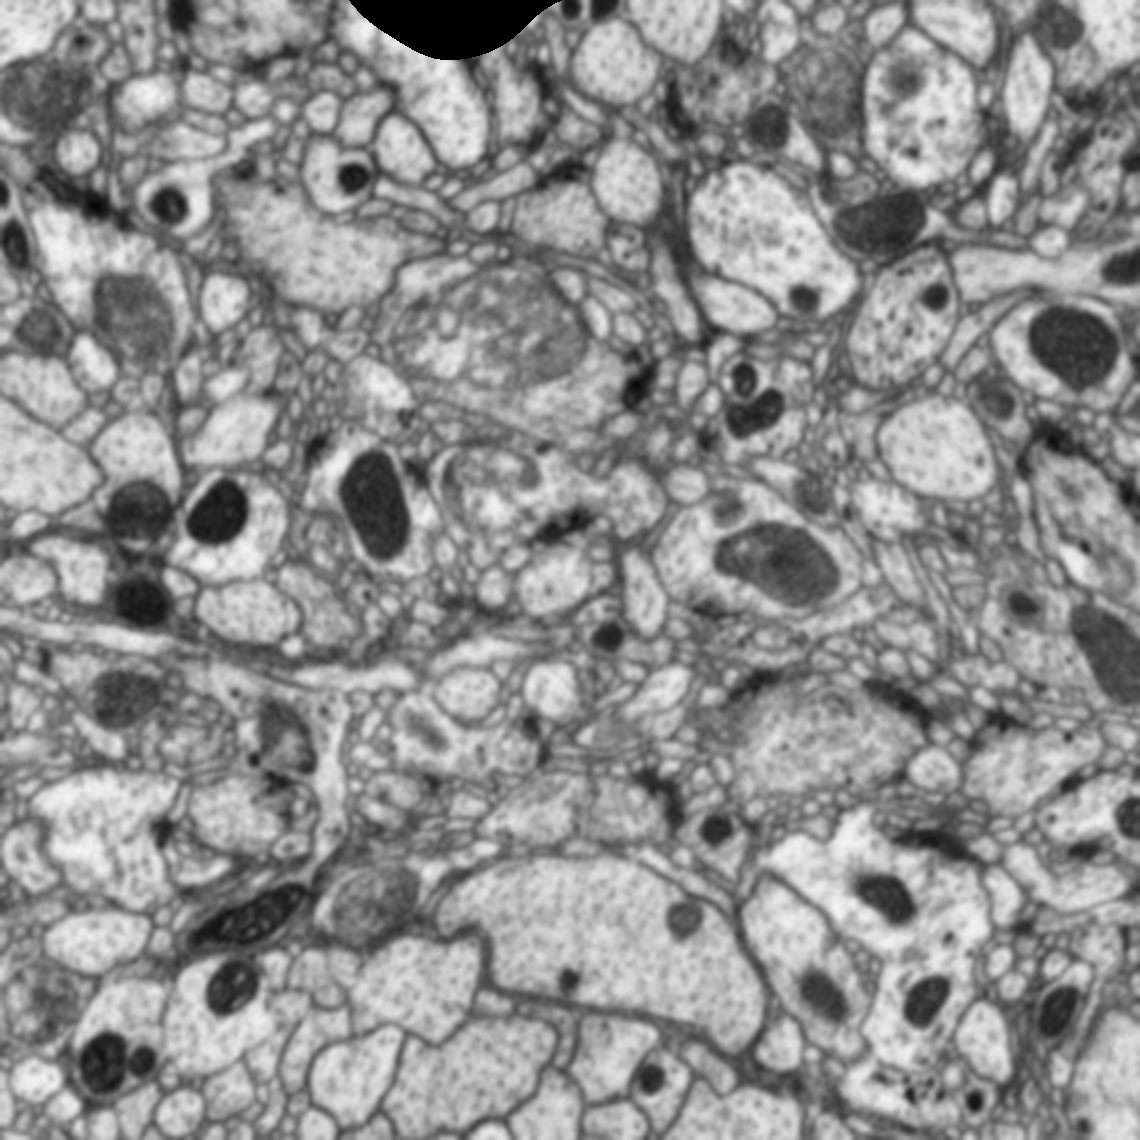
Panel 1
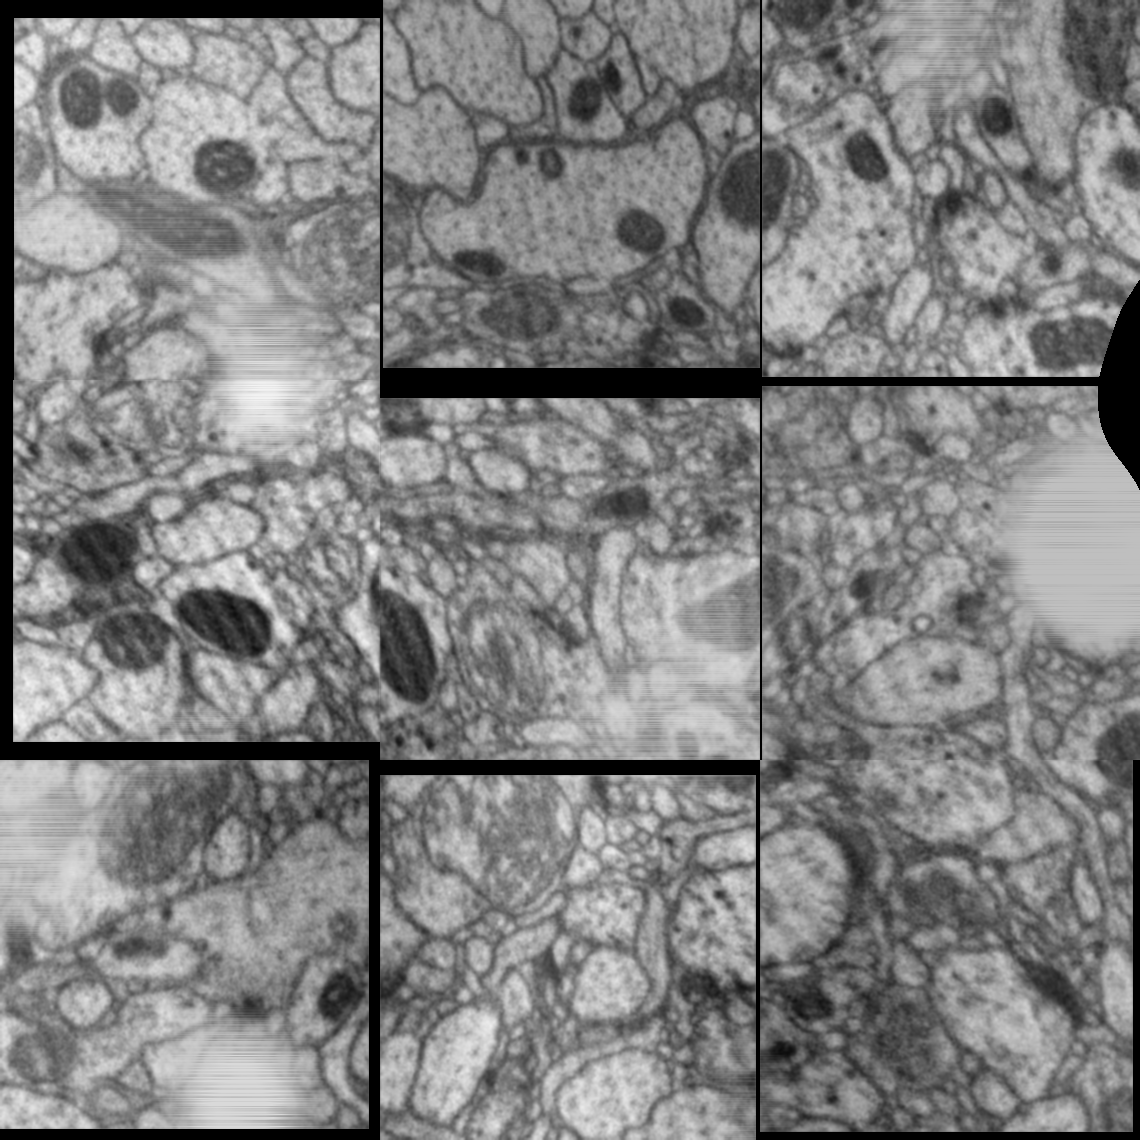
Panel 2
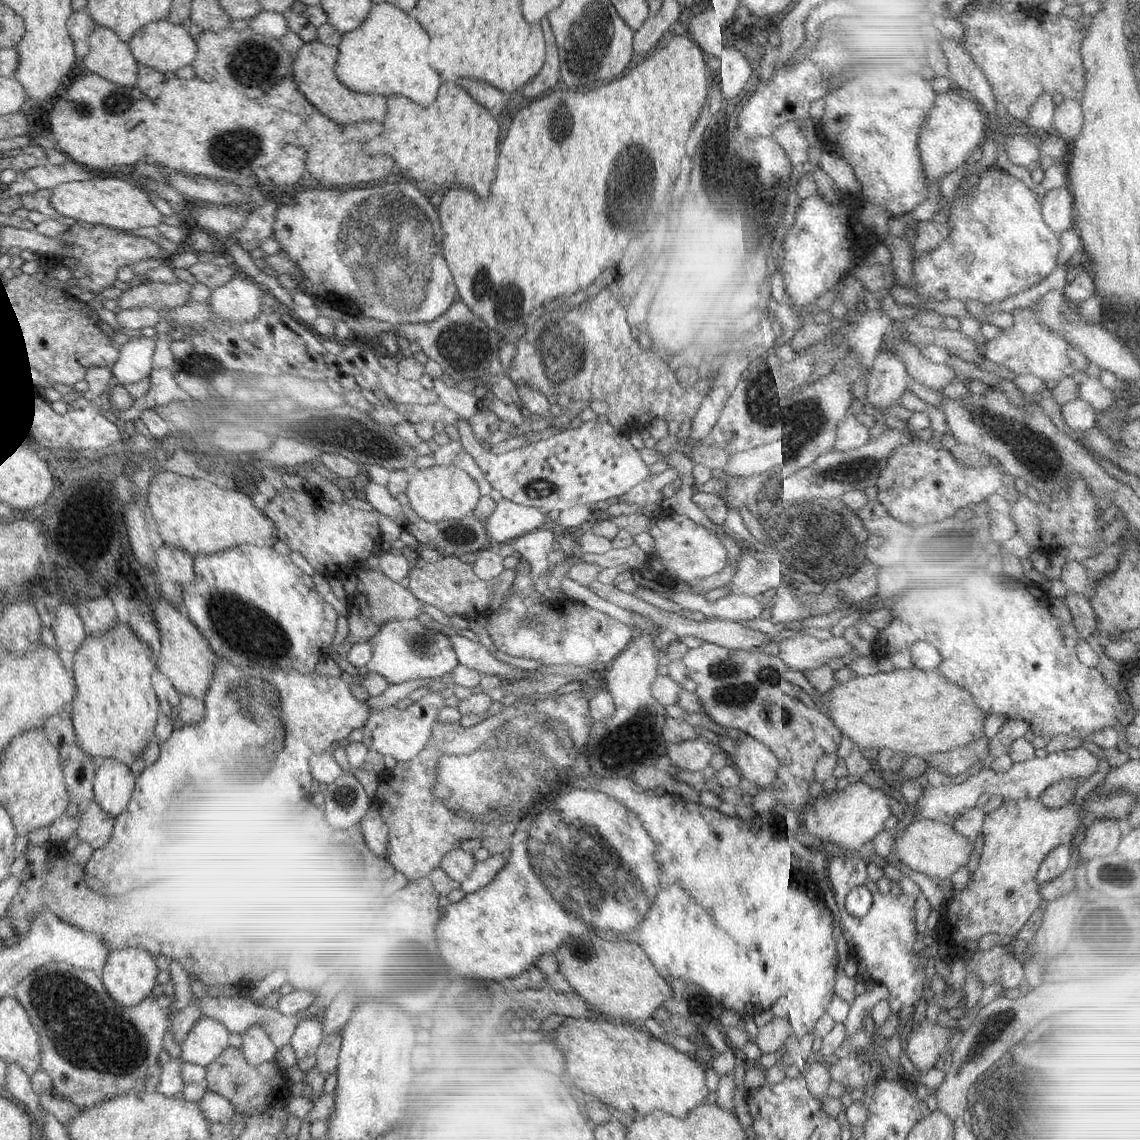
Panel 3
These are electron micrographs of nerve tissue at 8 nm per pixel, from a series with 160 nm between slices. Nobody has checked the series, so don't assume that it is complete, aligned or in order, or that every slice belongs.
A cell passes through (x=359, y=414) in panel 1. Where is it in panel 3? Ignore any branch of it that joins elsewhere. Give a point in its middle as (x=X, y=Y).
(x=397, y=733)

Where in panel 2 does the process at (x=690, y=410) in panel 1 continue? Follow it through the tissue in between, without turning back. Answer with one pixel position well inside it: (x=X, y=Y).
(x=664, y=804)

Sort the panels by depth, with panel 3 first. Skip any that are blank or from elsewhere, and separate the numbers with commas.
3, 2, 1

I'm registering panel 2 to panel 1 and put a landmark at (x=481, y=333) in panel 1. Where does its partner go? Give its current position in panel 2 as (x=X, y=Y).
(x=501, y=825)

